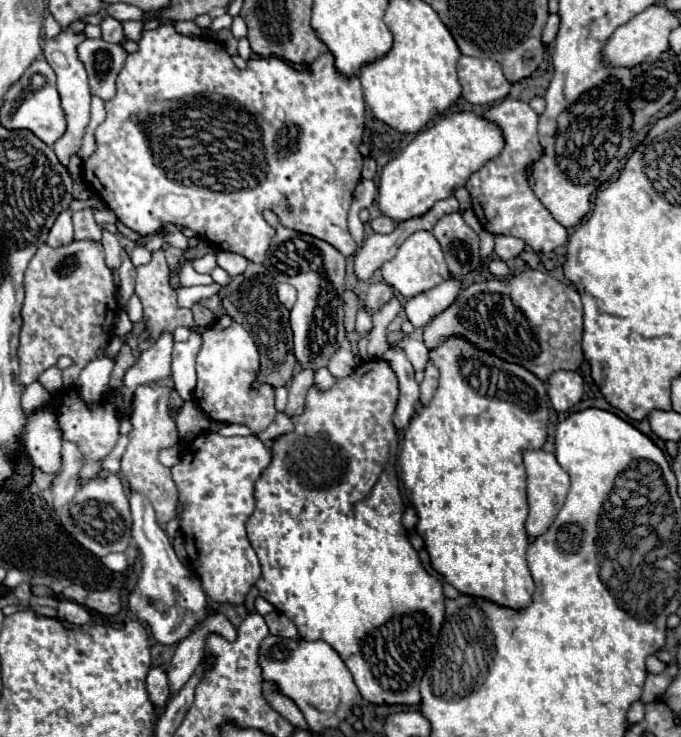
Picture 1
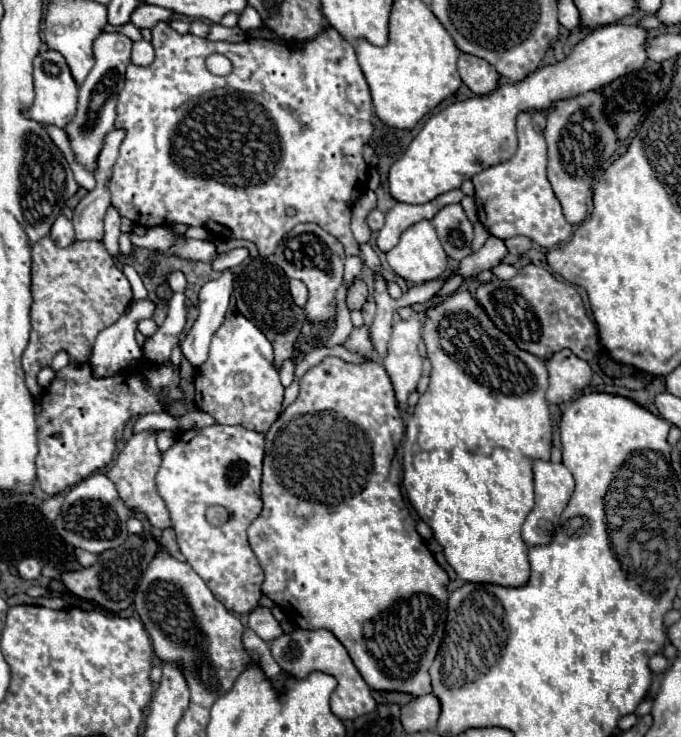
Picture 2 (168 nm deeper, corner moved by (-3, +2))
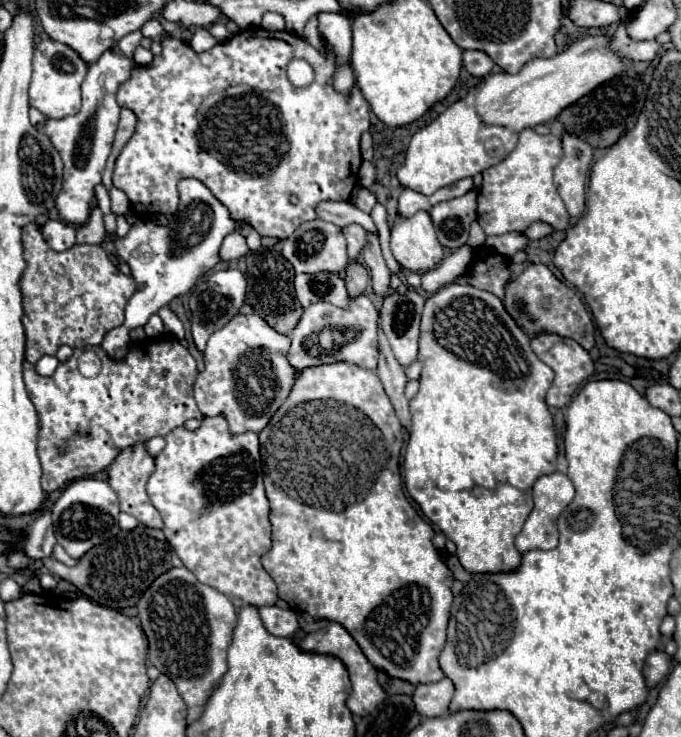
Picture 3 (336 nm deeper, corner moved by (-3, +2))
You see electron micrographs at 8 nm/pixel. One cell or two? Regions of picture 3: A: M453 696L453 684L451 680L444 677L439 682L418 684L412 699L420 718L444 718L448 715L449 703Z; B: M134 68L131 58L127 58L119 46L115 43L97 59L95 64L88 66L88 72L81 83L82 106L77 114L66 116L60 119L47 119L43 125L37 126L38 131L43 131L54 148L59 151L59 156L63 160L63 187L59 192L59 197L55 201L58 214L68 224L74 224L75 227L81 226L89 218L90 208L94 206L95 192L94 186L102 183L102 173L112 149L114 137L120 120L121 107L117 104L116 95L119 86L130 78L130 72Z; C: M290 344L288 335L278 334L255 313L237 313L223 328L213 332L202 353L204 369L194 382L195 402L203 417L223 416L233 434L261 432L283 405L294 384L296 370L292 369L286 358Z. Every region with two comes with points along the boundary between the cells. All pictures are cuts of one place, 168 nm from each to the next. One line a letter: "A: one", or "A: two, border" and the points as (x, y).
A: one
B: one
C: one

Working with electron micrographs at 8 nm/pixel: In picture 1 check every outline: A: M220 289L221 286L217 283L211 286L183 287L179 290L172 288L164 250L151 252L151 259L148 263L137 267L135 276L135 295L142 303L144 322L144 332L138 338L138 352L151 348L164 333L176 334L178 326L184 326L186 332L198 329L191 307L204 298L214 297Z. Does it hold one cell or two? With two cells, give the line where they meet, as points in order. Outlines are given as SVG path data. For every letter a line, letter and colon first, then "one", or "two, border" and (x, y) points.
A: two, border (177, 290), (177, 302), (181, 306), (190, 307)

